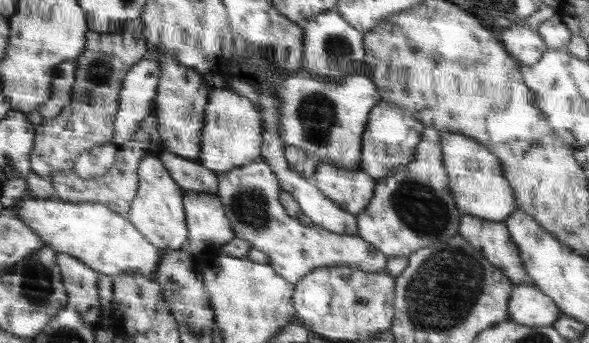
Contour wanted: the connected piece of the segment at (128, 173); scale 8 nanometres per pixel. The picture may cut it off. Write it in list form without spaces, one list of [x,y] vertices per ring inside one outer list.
[[[129,142],[119,147],[115,163],[103,176],[85,179],[76,170],[69,173],[58,171],[51,177],[51,181],[58,191],[58,197],[65,201],[93,201],[107,205],[109,209],[126,215],[136,199],[136,192],[139,191],[139,165],[143,155],[145,155],[145,149],[141,149],[139,145],[133,145]]]

